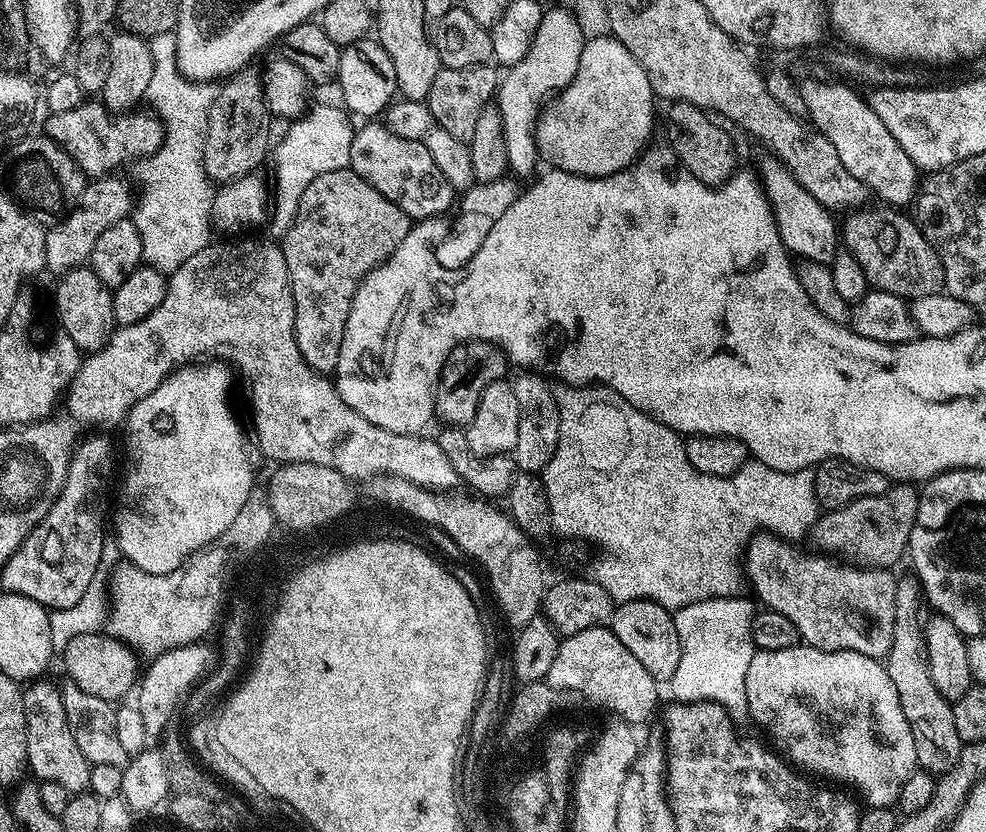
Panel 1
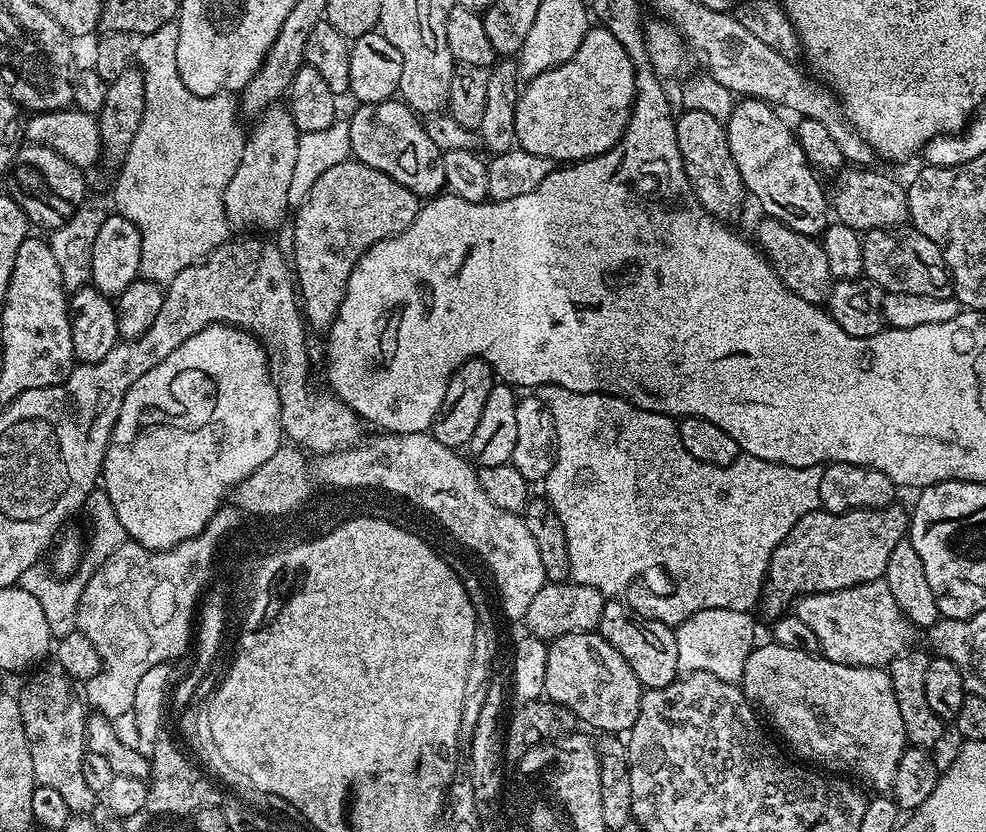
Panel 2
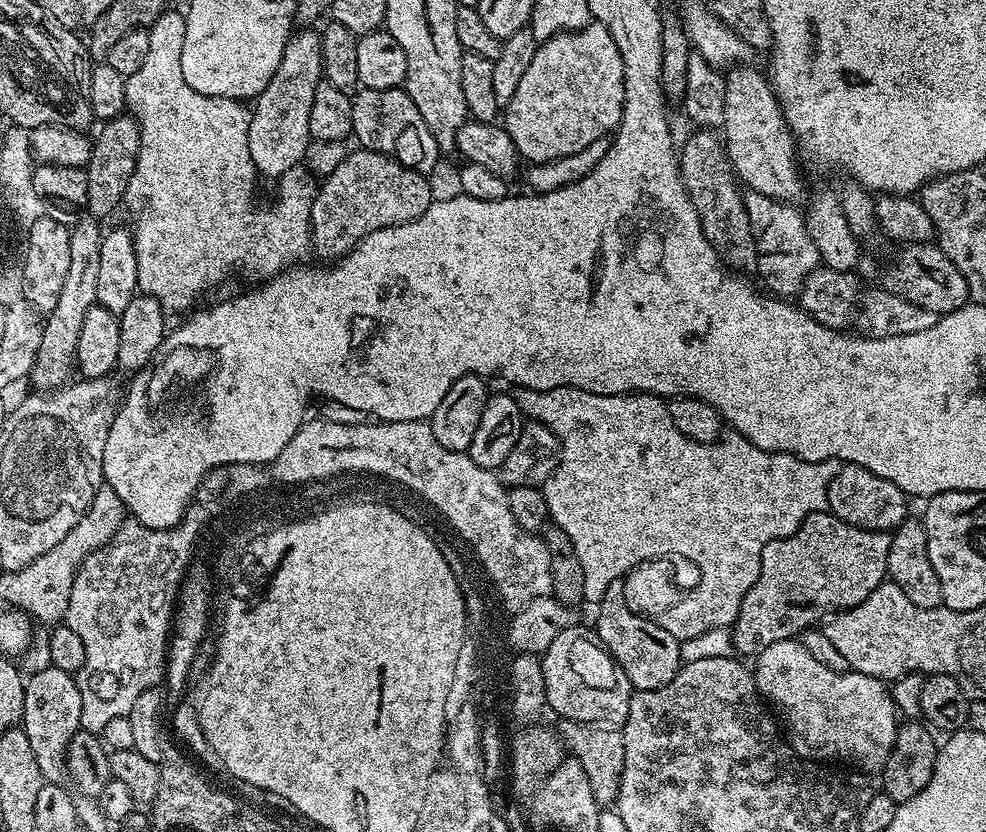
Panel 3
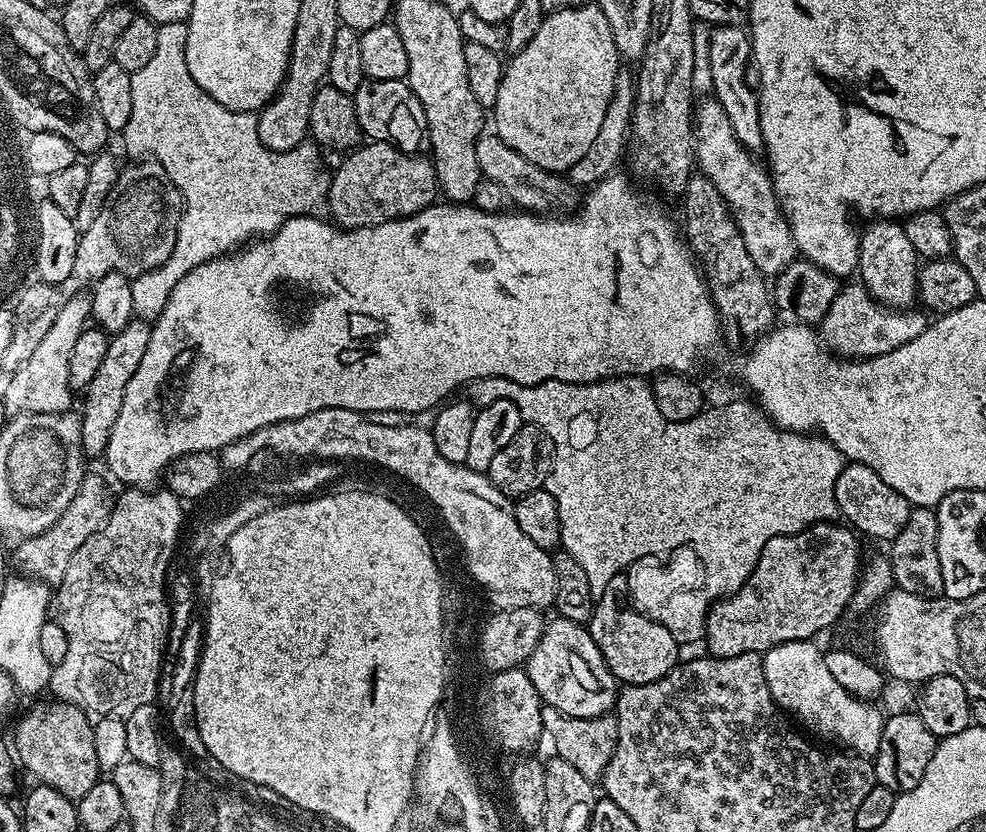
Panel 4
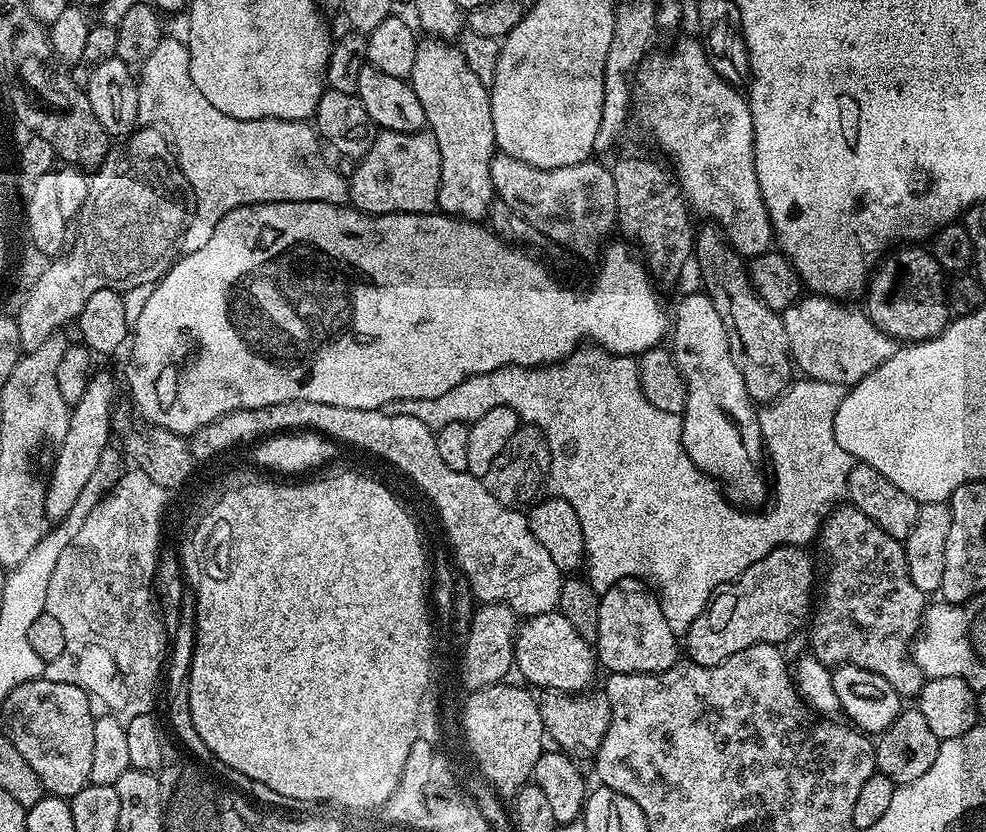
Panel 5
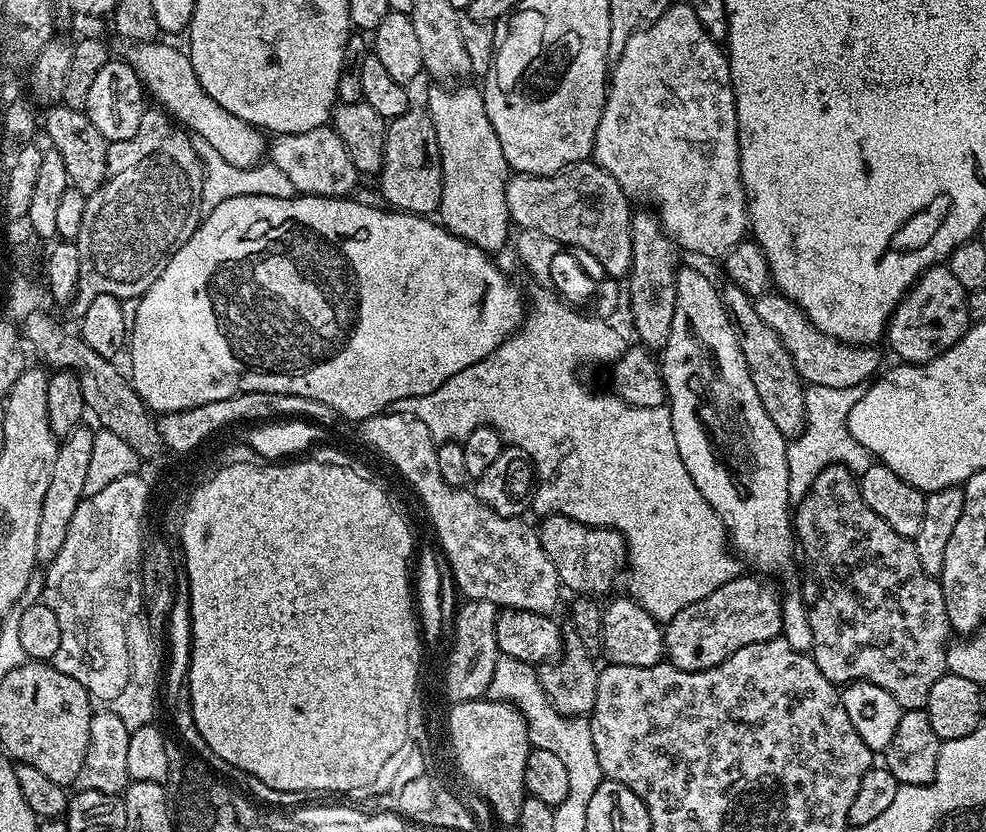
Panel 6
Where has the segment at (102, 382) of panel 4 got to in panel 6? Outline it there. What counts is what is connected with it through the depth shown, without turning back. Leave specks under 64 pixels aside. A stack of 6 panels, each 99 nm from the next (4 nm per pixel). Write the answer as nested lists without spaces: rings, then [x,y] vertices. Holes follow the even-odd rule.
[[[77,426],[73,428],[67,436],[63,437],[63,439],[59,441],[60,449],[54,458],[54,474],[50,474],[50,486],[48,489],[46,489],[46,498],[42,498],[42,518],[38,518],[38,534],[36,535],[34,554],[36,555],[36,563],[40,566],[47,566],[51,564],[54,558],[58,558],[58,550],[62,550],[62,542],[66,542],[66,530],[70,530],[70,518],[74,518],[74,510],[78,506],[78,502],[85,497],[83,494],[82,486],[85,485],[86,470],[89,469],[90,454],[93,453],[94,432],[92,428],[88,429],[84,427],[85,426]]]

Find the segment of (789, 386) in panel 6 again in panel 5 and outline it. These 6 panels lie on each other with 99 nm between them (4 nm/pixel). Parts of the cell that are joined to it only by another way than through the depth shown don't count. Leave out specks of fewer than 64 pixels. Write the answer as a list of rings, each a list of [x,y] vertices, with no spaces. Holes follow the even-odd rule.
[[[704,226],[694,236],[694,264],[700,267],[700,280],[703,291],[714,302],[714,310],[718,310],[718,318],[726,326],[726,338],[730,342],[730,354],[742,374],[742,382],[746,382],[748,397],[757,405],[767,406],[773,400],[777,400],[782,393],[788,391],[789,384],[793,383],[794,365],[792,353],[788,351],[788,339],[786,338],[786,326],[781,313],[770,310],[766,302],[752,289],[752,279],[748,277],[745,257],[734,251],[731,244],[724,238],[723,232],[715,226]]]

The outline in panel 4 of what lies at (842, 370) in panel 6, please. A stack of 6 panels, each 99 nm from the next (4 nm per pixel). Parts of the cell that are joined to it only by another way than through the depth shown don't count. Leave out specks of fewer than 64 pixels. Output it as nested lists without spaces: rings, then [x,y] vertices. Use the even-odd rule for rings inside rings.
[[[859,282],[845,283],[830,302],[830,310],[820,319],[818,335],[829,352],[849,360],[869,360],[878,354],[890,354],[906,342],[914,342],[918,334],[927,330],[930,320],[917,310],[887,308],[873,298]]]

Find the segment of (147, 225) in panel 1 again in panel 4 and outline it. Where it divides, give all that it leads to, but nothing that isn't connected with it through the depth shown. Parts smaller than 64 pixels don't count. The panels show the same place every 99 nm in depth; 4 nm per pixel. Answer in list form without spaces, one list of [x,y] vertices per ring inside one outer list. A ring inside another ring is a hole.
[[[185,22],[159,25],[158,42],[150,62],[146,62],[142,70],[132,73],[130,122],[126,122],[122,129],[125,150],[132,158],[151,158],[160,164],[184,200],[172,253],[154,270],[135,277],[130,286],[130,295],[134,298],[133,317],[149,322],[159,316],[174,286],[178,286],[190,270],[216,256],[225,255],[233,246],[249,238],[272,235],[291,216],[317,215],[327,205],[332,181],[329,169],[324,169],[321,149],[315,143],[303,142],[285,152],[274,152],[259,140],[257,113],[235,112],[222,106],[222,102],[214,102],[214,98],[190,78],[186,66],[187,37],[188,25]]]

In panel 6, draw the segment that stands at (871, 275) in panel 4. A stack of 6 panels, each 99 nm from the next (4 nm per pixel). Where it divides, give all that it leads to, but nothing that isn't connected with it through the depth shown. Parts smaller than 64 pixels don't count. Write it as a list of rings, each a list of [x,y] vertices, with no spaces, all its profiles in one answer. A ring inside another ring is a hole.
[[[943,263],[925,268],[888,319],[886,341],[895,359],[905,364],[925,364],[957,344],[970,327],[968,295],[962,282]]]

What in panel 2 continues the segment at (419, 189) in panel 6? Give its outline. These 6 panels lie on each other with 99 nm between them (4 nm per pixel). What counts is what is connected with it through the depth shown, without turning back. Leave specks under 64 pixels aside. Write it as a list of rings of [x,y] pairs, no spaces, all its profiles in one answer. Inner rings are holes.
[[[355,158],[338,162],[338,166],[326,170],[326,174],[322,174],[322,178],[318,178],[318,182],[310,186],[306,198],[294,208],[296,221],[292,224],[292,256],[290,252],[290,260],[294,265],[294,283],[302,301],[302,315],[309,329],[317,328],[320,334],[327,333],[338,314],[340,303],[344,301],[350,274],[362,254],[366,254],[370,246],[406,230],[406,226],[410,226],[410,222],[414,222],[414,218],[420,213],[421,207],[421,197],[406,190],[406,186],[394,182],[394,178]]]

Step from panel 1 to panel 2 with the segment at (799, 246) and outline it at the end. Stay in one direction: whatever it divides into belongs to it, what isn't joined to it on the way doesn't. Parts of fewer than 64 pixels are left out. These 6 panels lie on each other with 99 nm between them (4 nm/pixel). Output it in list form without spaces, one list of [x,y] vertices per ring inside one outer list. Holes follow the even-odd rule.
[[[744,98],[736,102],[726,123],[730,154],[734,154],[738,174],[742,174],[745,193],[760,203],[765,217],[790,226],[798,234],[816,238],[829,227],[830,196],[820,185],[821,177],[808,159],[801,137],[796,137],[779,115],[783,116],[764,100]]]

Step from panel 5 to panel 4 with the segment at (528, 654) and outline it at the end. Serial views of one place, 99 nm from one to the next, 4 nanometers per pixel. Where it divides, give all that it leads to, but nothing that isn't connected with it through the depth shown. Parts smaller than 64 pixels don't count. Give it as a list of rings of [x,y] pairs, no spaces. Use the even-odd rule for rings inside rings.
[[[563,618],[549,619],[544,626],[534,654],[530,654],[526,671],[534,690],[547,707],[574,718],[594,718],[611,713],[616,707],[618,681],[606,666],[598,646],[587,627]]]

